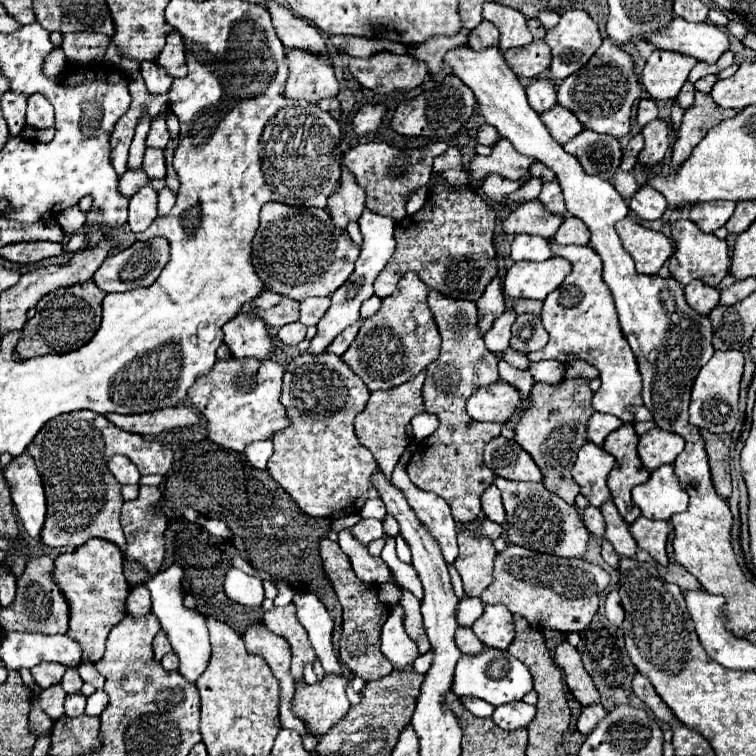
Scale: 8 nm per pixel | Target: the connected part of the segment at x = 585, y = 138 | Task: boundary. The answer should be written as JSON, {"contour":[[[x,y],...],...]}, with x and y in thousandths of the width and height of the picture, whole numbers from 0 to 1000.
{"contour":[[[770,172],[751,190],[746,190],[746,198],[762,206],[778,230],[794,233],[796,238],[807,238],[823,214],[817,185],[783,172]]]}

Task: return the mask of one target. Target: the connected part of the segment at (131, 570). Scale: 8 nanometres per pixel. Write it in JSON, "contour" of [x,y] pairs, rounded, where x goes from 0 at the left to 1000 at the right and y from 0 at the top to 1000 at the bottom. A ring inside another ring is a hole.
{"contour":[[[164,741],[164,762],[167,762],[172,775],[193,772],[201,765],[201,759],[196,757],[196,751],[190,746],[180,746],[180,743],[172,743],[172,741]]]}

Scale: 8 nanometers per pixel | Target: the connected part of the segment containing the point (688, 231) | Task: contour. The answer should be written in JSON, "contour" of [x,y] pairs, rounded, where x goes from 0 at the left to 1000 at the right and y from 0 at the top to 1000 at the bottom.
{"contour":[[[905,288],[892,291],[886,296],[886,304],[889,304],[892,323],[894,323],[894,333],[884,344],[884,357],[902,378],[913,376],[915,368],[918,370],[923,368],[939,378],[947,378],[963,362],[966,331],[963,331],[960,317],[952,317],[944,310],[931,310],[915,291],[905,291]]]}

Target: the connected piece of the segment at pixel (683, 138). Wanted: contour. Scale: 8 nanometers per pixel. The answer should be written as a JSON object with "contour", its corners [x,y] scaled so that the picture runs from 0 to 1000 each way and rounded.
{"contour":[[[921,122],[918,138],[905,148],[905,156],[897,172],[897,185],[889,193],[889,222],[894,222],[894,217],[905,214],[913,206],[915,196],[934,180],[934,175],[942,167],[952,164],[966,153],[974,153],[974,148],[952,143],[939,124]]]}

